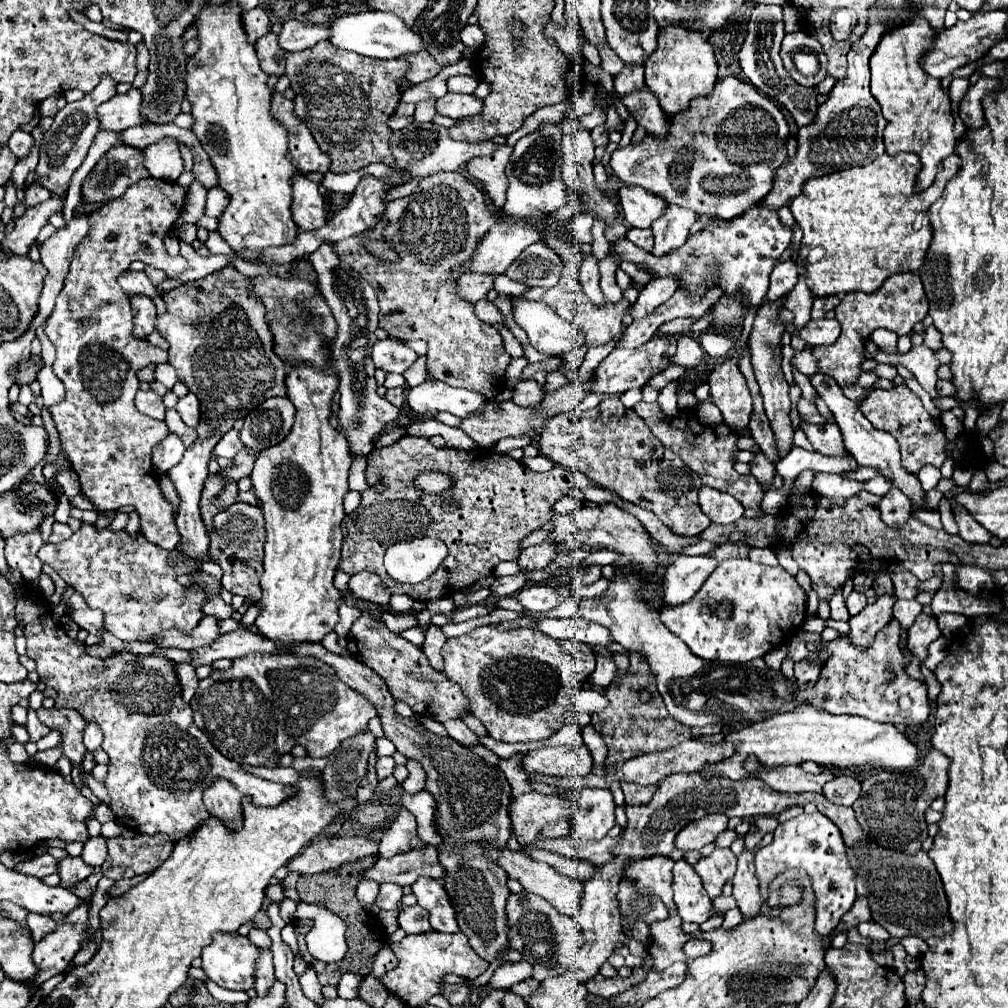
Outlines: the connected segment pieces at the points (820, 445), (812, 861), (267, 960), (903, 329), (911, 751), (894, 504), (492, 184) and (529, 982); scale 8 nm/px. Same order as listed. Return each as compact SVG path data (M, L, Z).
M801 421L801 427L805 429L805 435L817 453L827 457L851 457L851 453L845 449L845 443L843 443L843 437L839 435L837 425L829 425L829 423L809 425Z
M819 811L817 813L801 813L795 819L789 819L785 823L779 823L775 829L773 841L759 849L755 853L755 875L759 879L759 889L761 889L761 899L763 907L759 915L767 915L769 919L775 919L779 915L777 909L767 905L769 897L769 883L783 871L787 869L805 869L811 883L813 883L813 893L815 893L815 913L817 921L815 927L819 935L829 937L831 931L841 923L841 917L853 907L857 893L855 893L855 871L847 859L845 853L845 843L843 837L839 835L839 829L835 823L827 817L823 817Z
M259 947L259 963L255 963L255 991L257 991L257 995L265 995L271 983L273 983L271 951Z
M897 273L889 277L883 287L871 295L867 293L847 293L841 297L841 303L835 307L835 319L841 323L841 335L833 345L823 345L823 347L813 347L813 357L817 359L819 373L835 377L835 381L841 387L851 387L855 385L857 377L861 375L861 363L865 361L863 357L863 343L865 339L877 329L889 329L897 335L909 335L913 325L919 319L925 319L929 311L927 295L923 289L923 283L919 275L915 273Z
M811 705L775 715L761 723L753 723L741 731L731 731L723 737L723 743L735 743L735 755L731 759L723 759L723 763L711 763L711 767L697 771L703 779L723 777L739 781L755 777L755 773L743 767L751 755L755 755L763 767L781 767L785 763L801 765L805 761L815 761L817 765L831 765L839 771L859 765L873 765L877 769L907 769L913 767L919 757L917 743L913 743L895 725L875 723L859 715L827 715Z
M893 487L883 495L879 503L879 511L883 523L899 529L903 527L903 523L907 523L907 519L911 519L911 501L907 499L907 495L903 495L903 491Z
M499 145L493 155L475 157L471 159L471 163L467 163L469 175L483 183L487 195L493 199L493 205L499 209L505 203L505 191L507 191L505 165L509 157L511 157L511 149L507 145Z
M529 977L529 979L525 979L525 981L511 987L511 991L515 991L517 995L523 995L525 999L529 999L537 989L539 989L539 981L535 981L533 977Z

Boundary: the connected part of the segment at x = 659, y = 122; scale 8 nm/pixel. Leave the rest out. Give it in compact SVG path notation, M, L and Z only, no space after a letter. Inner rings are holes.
M647 89L633 91L631 95L623 97L621 101L629 109L629 113L635 117L637 125L645 127L647 135L655 135L661 139L667 137L665 115L663 115L657 99L651 95L651 91L647 91Z

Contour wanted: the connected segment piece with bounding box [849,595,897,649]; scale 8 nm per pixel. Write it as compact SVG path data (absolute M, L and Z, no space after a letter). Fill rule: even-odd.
M881 595L873 605L867 605L859 615L851 617L849 637L859 649L869 647L875 633L881 631L887 623L891 623L895 601L897 601L895 595Z

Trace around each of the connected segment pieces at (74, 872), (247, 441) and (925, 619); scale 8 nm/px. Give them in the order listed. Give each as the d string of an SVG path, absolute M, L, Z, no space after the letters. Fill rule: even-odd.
M67 857L59 861L59 877L61 877L61 887L75 887L79 881L87 879L87 875L93 873L93 867L87 867L81 857Z
M287 397L265 399L255 411L249 411L241 429L245 447L263 451L283 441L293 425L295 405Z
M921 613L915 623L909 627L909 639L907 647L911 653L915 653L919 659L927 657L927 647L933 643L937 637L941 637L941 631L937 627L937 621L933 615Z

